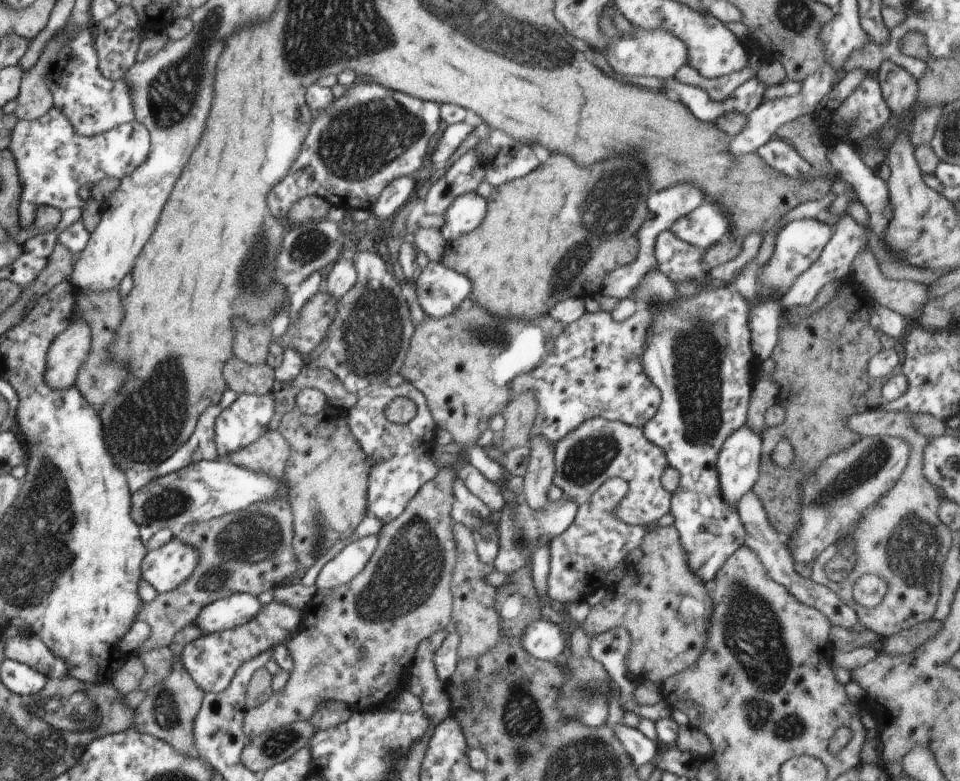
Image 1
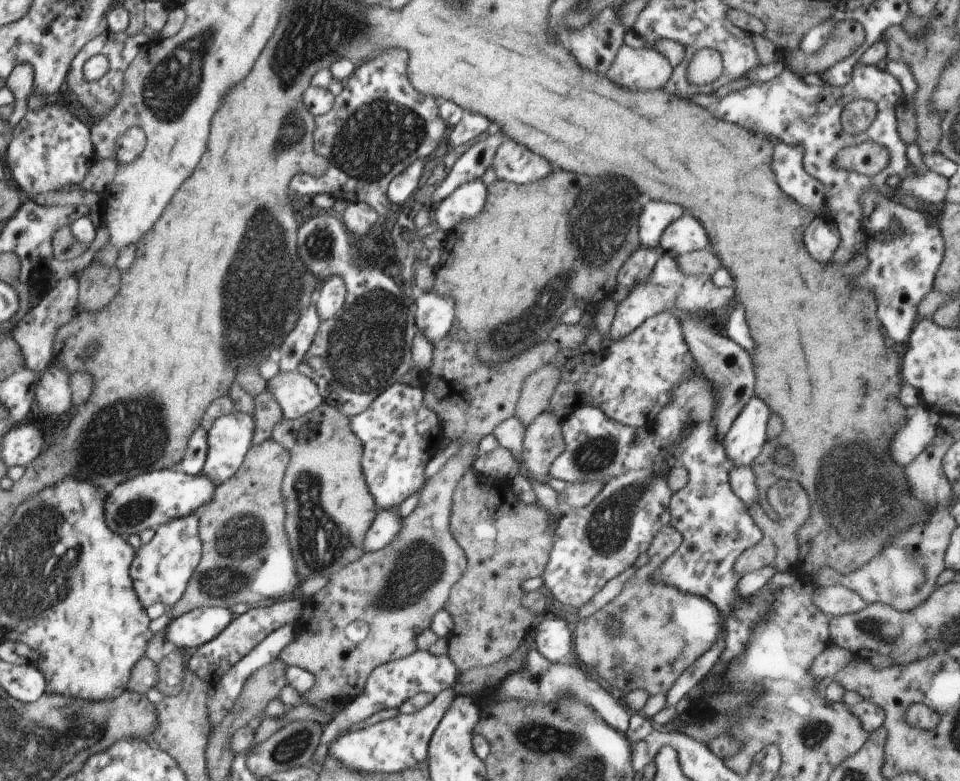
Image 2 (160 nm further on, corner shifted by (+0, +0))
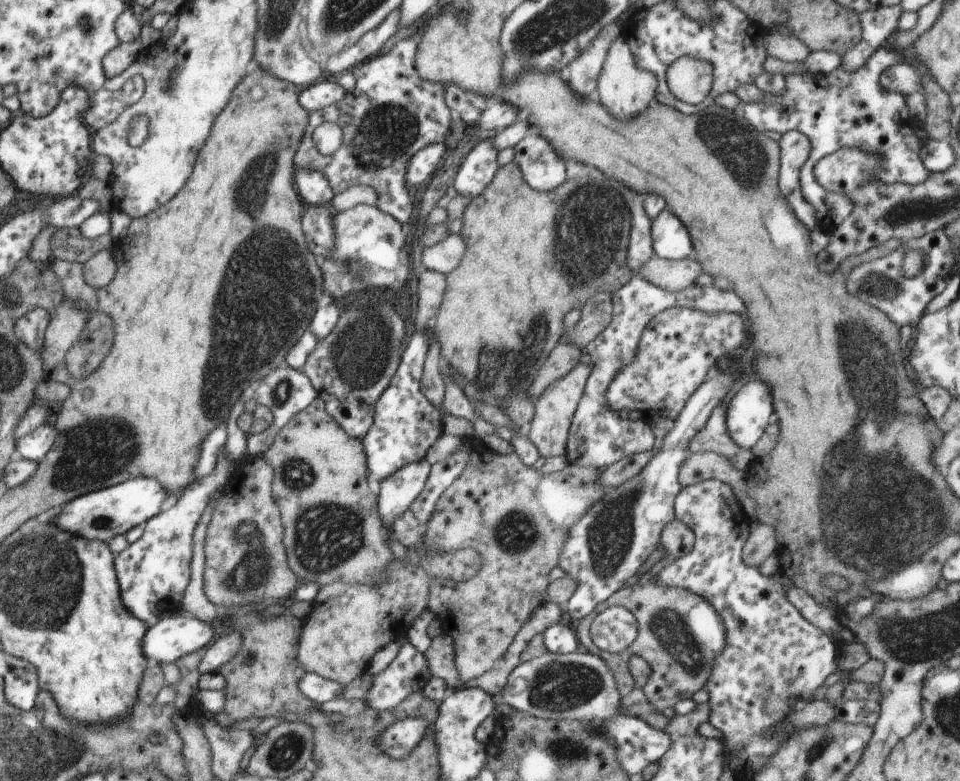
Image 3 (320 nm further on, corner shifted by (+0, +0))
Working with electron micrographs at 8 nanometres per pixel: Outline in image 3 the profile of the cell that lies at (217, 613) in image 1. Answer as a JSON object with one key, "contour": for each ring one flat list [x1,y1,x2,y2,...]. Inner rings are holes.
{"contour":[[176,611,154,621,141,639,141,652,149,664,175,663,183,655,200,652,209,644,211,628,189,613]]}

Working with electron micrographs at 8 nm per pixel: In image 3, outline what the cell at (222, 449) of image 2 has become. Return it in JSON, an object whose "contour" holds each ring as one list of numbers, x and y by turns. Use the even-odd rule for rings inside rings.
{"contour":[[222,451,212,473,182,489,177,500,166,504,156,515,148,518,143,524,142,535,113,559,120,601,139,622,151,625,159,614,178,611,189,580,193,528,211,492,227,482,232,466,233,462,223,460]]}

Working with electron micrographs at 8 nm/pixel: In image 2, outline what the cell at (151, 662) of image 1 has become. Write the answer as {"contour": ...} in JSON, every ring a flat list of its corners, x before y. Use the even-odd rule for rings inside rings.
{"contour":[[175,649,169,652,161,662,158,662,156,669,158,681,155,688,165,697,175,696,182,687,182,678,186,668,186,658]]}

